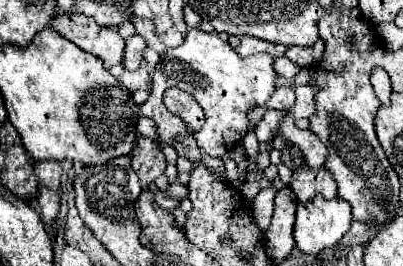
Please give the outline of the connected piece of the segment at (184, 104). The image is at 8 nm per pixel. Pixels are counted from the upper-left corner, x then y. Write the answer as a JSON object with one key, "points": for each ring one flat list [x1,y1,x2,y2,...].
{"points":[[171,87,165,91,165,107,171,111,171,113,177,113,179,117,187,119,187,117,197,117,203,113,203,109,199,107,199,103,195,101,193,95,177,89,177,87]]}

